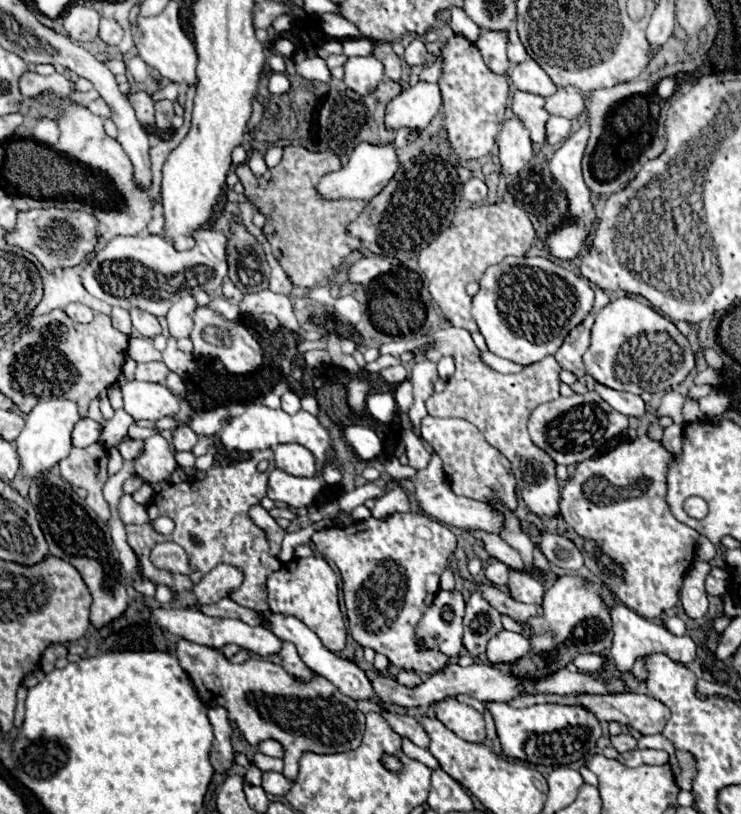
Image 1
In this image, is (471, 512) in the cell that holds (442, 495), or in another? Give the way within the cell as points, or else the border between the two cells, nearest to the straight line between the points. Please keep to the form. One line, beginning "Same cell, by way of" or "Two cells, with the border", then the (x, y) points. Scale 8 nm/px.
Same cell, by way of (455, 509)

